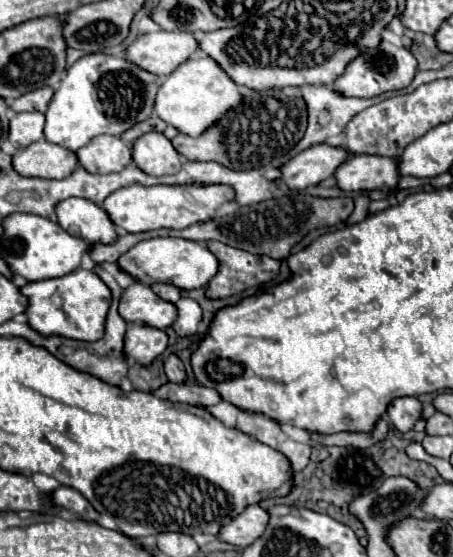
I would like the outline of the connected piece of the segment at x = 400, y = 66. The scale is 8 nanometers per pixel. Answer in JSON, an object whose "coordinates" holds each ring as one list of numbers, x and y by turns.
{"coordinates":[[382,41,376,49,368,49,366,53,360,53,346,67,346,71,336,79,334,89,348,97,374,97,374,95,380,95,386,91,398,91,398,89,408,87,412,83,416,71,418,71,418,63,408,49]]}

